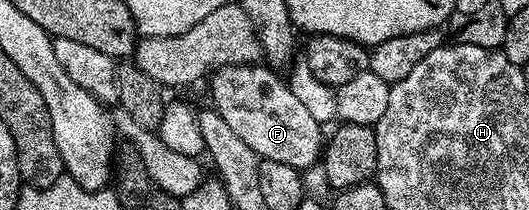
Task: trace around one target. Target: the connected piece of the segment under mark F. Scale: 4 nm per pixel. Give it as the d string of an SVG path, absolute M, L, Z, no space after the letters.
M262 63L225 65L214 70L209 78L212 108L261 160L288 163L288 167L305 171L319 164L324 148L323 128L312 119L308 107L292 95L289 84L274 73L273 68Z

